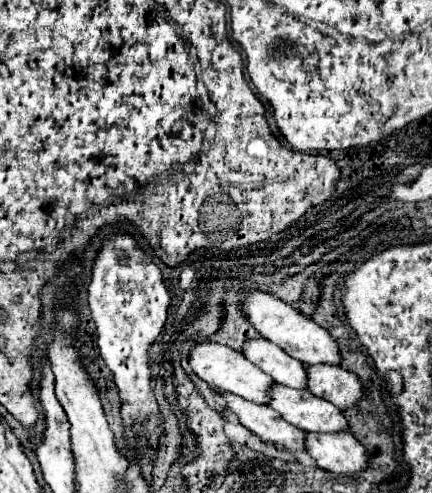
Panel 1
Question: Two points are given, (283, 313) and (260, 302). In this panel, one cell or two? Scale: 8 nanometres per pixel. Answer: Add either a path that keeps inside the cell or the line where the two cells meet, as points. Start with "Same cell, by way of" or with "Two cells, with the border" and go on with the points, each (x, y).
Same cell, by way of (272, 310)

